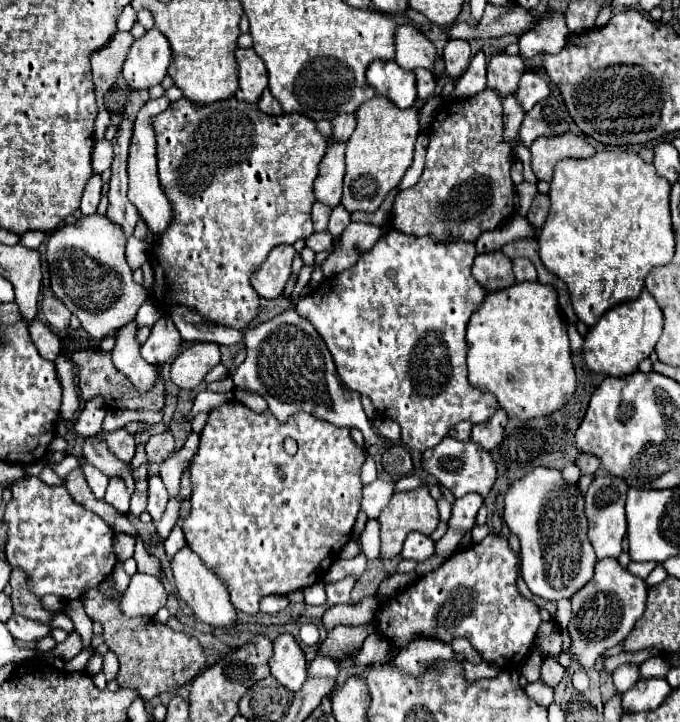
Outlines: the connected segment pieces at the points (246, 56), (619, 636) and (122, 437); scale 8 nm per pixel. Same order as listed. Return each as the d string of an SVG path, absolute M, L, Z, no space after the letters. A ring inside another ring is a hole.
M238 48L236 50L236 70L238 70L238 82L240 82L236 98L244 102L258 102L260 94L268 86L266 66L260 60L260 56L252 48L248 50Z
M604 558L596 562L594 570L596 570L594 578L584 588L580 588L576 596L570 598L572 602L572 618L568 624L570 654L584 670L592 670L596 660L602 658L608 648L620 644L646 612L648 586L642 578L630 574L614 558Z
M100 430L100 432L94 434L94 438L96 440L104 440L106 446L108 446L108 450L118 460L122 460L122 462L130 462L132 460L136 442L134 442L134 436L128 434L126 430L116 430L116 432L104 432L104 430Z

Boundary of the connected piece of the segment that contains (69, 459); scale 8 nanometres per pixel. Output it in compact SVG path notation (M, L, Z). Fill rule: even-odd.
M66 456L60 464L56 464L56 466L52 466L52 470L60 476L60 478L66 478L74 468L78 466L78 458L76 456Z

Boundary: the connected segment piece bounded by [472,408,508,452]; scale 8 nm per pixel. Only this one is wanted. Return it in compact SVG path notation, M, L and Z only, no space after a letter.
M502 408L496 410L496 414L488 420L488 424L476 424L472 428L472 442L480 444L484 450L494 450L502 436L504 436L504 426L506 426L506 414L502 412Z

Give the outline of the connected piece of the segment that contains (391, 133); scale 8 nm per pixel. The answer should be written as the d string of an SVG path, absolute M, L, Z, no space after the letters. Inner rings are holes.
M374 96L372 100L364 102L360 110L354 112L354 116L356 116L356 128L346 142L346 176L344 176L342 206L348 212L356 212L356 210L374 212L384 202L386 194L400 184L404 172L412 164L414 142L418 136L418 110L416 108L400 110L394 104L390 104L384 96Z

